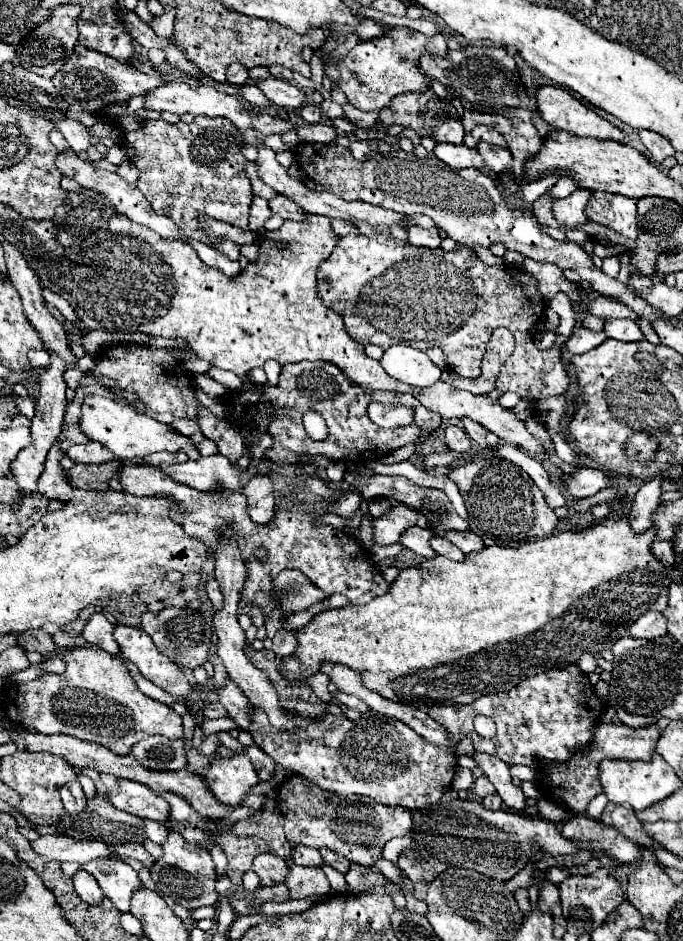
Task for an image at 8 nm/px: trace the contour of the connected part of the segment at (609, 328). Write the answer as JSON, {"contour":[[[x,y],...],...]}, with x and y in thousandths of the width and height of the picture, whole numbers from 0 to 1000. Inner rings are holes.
{"contour":[[[889,340],[883,351],[889,353],[892,359],[909,361],[909,363],[936,363],[944,359],[936,344],[927,340]]]}

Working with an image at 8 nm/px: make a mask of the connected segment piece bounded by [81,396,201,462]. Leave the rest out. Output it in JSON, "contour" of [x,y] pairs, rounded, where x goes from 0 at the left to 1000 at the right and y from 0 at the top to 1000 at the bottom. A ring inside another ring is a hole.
{"contour":[[[127,421],[122,427],[122,436],[119,436],[119,457],[139,470],[148,470],[151,474],[157,474],[168,487],[174,489],[195,489],[195,491],[206,491],[209,485],[221,482],[221,480],[271,480],[277,485],[277,489],[291,489],[291,478],[286,474],[286,470],[277,463],[262,461],[259,457],[215,444],[212,440],[201,440],[189,429],[177,429],[151,421]]]}

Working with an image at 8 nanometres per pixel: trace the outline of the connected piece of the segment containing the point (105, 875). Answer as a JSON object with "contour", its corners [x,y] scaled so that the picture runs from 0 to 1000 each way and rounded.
{"contour":[[[163,910],[130,914],[119,922],[139,931],[151,950],[171,963],[174,969],[189,969],[189,956],[195,946],[204,946],[209,942],[192,920],[171,914],[171,910]]]}

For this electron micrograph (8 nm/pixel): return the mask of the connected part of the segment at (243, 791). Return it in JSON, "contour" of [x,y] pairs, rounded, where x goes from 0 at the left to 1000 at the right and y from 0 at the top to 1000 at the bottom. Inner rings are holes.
{"contour":[[[341,801],[332,806],[312,806],[300,818],[303,833],[321,852],[350,854],[362,846],[365,837],[379,831],[373,816],[367,814],[365,803]]]}

